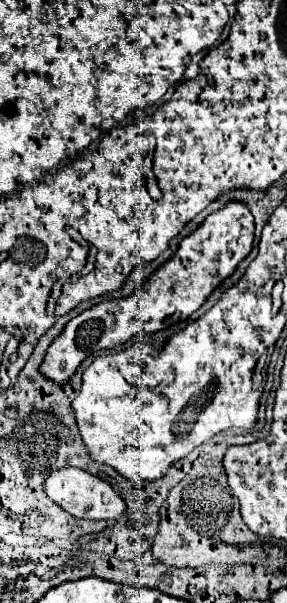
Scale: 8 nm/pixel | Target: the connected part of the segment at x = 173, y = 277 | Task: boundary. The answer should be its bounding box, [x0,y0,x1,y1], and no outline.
[40,201,254,383]

